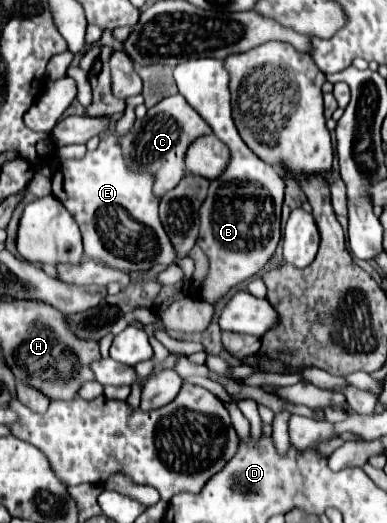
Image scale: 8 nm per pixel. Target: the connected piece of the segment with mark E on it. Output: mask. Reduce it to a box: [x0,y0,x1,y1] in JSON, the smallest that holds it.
[51,96,175,272]

